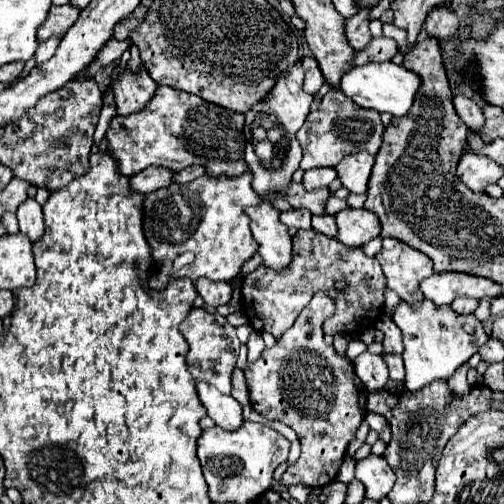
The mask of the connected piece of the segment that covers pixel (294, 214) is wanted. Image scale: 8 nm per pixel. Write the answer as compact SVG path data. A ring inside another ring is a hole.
M289 210L289 212L281 212L281 222L287 224L289 228L297 228L297 230L311 230L311 212L309 210Z

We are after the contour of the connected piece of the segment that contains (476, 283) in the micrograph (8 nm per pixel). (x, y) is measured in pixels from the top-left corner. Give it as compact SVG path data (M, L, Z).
M443 272L433 274L421 282L421 292L425 298L433 300L435 304L451 304L457 296L469 298L485 298L485 296L499 296L501 286L491 282L489 278L479 278L463 272Z

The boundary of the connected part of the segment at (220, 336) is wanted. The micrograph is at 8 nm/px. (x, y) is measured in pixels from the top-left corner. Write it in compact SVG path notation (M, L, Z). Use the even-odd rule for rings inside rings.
M193 308L191 314L181 322L179 330L189 342L187 366L193 378L197 382L203 380L207 384L213 384L223 394L231 394L231 378L239 358L239 338L235 334L235 328L227 322L227 318L217 312L207 312L205 308Z

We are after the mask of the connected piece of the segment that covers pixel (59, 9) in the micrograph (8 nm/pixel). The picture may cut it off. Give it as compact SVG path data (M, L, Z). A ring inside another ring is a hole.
M65 4L65 6L51 6L51 14L47 18L47 22L43 22L41 30L39 30L39 42L49 40L51 36L63 36L67 34L67 30L77 22L81 14L81 8Z

